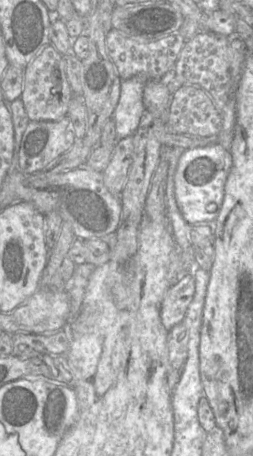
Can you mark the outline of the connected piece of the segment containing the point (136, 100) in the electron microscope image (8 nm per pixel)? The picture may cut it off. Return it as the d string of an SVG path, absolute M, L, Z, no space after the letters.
M143 75L121 81L120 98L113 114L118 140L132 136L136 132L146 112L143 90L148 81L150 80Z

